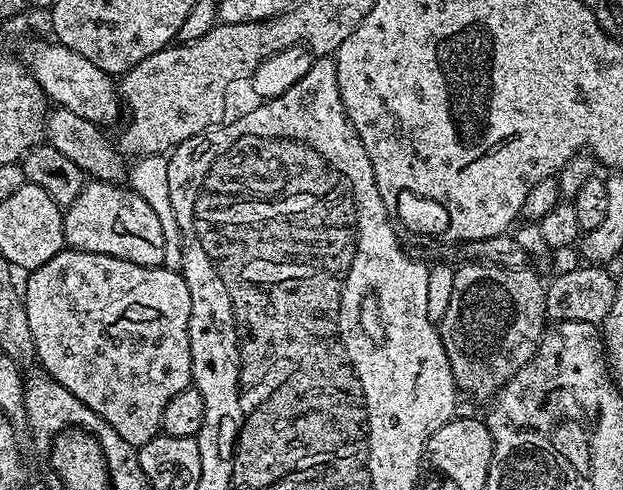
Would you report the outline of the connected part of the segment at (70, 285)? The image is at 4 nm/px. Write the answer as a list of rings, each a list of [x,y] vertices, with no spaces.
[[[65,249],[27,279],[22,298],[42,370],[62,389],[70,389],[82,405],[94,409],[133,449],[161,434],[162,413],[170,397],[192,383],[190,289],[183,274],[163,265],[143,267],[102,253]]]

